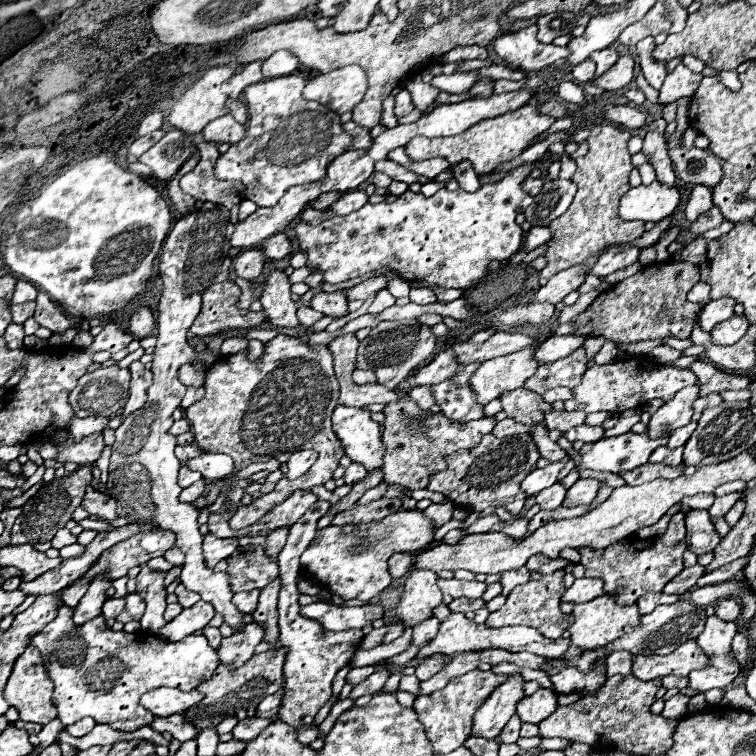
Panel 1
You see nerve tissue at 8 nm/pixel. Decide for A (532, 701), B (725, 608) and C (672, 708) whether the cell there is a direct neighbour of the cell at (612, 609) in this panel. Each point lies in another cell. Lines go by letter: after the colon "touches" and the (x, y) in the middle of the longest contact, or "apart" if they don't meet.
A: apart
B: apart
C: apart

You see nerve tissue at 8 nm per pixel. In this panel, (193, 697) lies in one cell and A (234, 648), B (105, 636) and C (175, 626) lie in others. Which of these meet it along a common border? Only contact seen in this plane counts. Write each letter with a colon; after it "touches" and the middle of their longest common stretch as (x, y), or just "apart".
A: apart
B: touches (158, 687)
C: apart

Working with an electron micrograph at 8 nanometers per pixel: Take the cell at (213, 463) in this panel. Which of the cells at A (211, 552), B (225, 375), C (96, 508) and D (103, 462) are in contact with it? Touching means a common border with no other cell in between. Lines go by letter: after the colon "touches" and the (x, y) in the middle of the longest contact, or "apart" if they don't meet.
A: apart
B: touches (223, 453)
C: apart
D: apart

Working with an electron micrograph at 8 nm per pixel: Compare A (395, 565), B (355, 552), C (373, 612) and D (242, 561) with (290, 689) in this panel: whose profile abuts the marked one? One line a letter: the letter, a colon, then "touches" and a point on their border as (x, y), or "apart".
A: apart
B: touches (305, 549)
C: touches (323, 626)
D: touches (278, 568)

